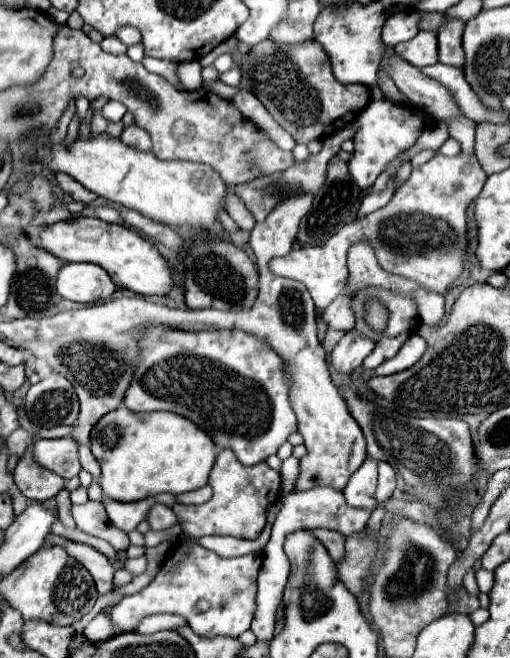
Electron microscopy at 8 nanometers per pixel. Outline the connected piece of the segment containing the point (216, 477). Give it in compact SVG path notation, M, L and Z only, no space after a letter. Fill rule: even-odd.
M220 450L210 472L210 486L214 494L208 502L198 506L174 504L174 512L182 520L182 528L188 536L234 536L244 540L256 540L266 526L266 508L280 496L280 474L266 462L256 466L244 466L232 454L232 450Z

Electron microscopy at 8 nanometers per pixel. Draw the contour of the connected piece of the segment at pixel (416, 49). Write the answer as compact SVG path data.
M420 30L412 40L396 44L394 50L404 60L408 60L410 64L414 64L418 68L424 68L424 66L438 62L438 40L436 40L434 32Z

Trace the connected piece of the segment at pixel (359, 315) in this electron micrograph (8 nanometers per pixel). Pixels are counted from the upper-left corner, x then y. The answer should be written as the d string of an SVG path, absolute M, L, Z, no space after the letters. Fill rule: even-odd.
M368 286L368 290L360 290L360 292L352 294L352 310L356 316L354 330L356 332L370 338L370 326L366 326L364 310L362 310L364 302L370 298L380 298L386 304L386 308L390 310L390 320L388 320L388 326L384 330L386 336L398 336L402 332L414 334L418 330L420 316L418 316L416 302L412 300L412 296L392 294L392 290L380 290L378 286Z

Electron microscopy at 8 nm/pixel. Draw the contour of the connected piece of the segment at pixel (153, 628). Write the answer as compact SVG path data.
M154 614L154 616L148 616L140 622L140 626L136 628L136 632L140 634L152 634L152 632L158 632L158 630L164 630L164 628L182 628L182 626L188 626L188 622L176 614Z

